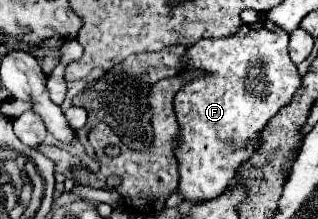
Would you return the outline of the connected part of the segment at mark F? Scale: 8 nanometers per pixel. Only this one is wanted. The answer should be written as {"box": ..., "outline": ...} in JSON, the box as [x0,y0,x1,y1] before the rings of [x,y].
{"box":[173,20,301,202],"outline":[[[261,20],[243,24],[233,36],[197,40],[185,50],[183,72],[207,68],[207,74],[187,82],[173,98],[179,124],[175,158],[179,162],[183,198],[191,202],[211,200],[225,192],[239,166],[259,146],[261,130],[291,102],[301,86],[301,76],[289,58],[287,44],[289,34],[283,28],[271,20]]]}

